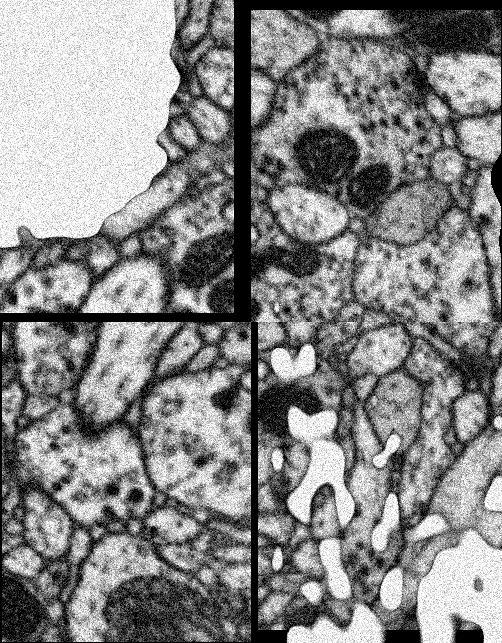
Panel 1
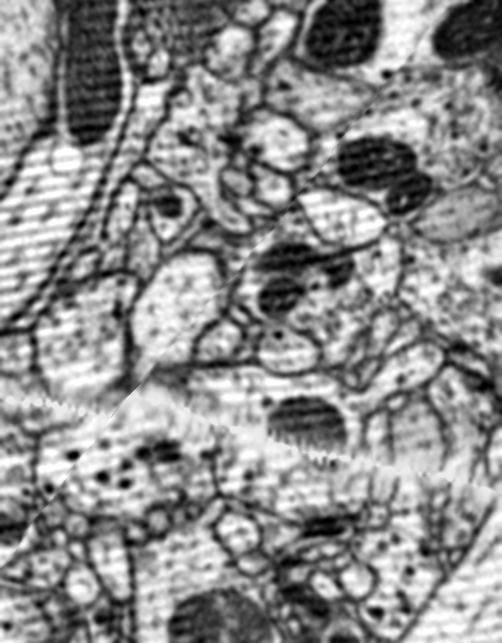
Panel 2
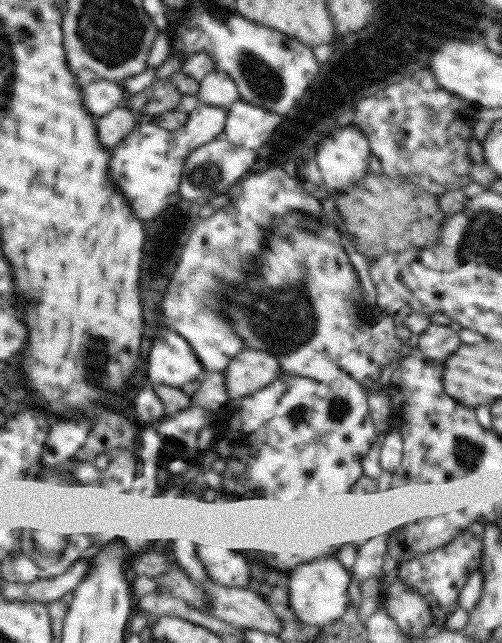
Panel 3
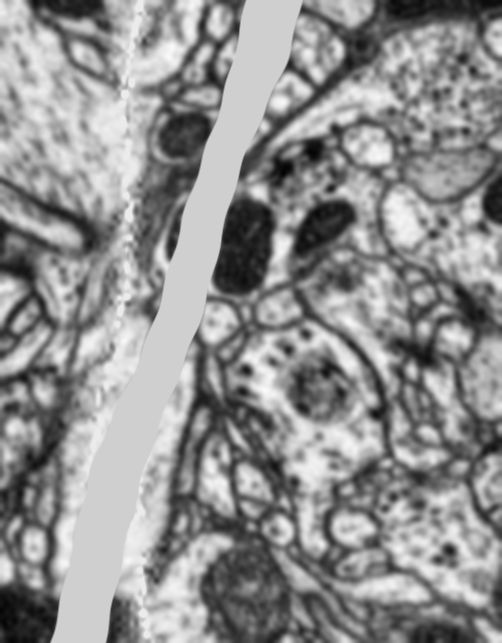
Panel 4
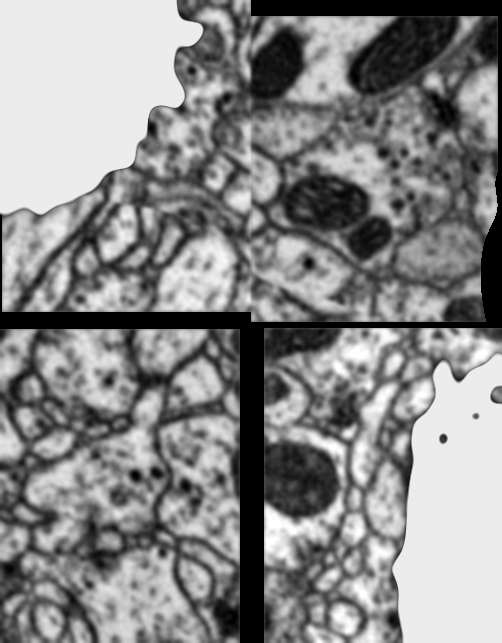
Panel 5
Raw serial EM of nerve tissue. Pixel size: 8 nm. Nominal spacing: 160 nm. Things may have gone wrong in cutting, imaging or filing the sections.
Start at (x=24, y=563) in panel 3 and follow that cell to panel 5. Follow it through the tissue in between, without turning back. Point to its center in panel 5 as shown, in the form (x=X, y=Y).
(x=50, y=621)

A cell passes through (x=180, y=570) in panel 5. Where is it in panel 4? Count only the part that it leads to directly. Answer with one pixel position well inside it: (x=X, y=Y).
(x=250, y=482)

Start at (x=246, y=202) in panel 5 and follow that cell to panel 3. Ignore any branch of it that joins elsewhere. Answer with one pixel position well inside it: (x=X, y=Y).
(x=250, y=127)

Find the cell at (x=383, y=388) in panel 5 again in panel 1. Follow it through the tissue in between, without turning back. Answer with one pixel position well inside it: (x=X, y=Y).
(x=362, y=527)

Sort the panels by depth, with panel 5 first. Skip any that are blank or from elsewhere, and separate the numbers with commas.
5, 2, 1, 4, 3

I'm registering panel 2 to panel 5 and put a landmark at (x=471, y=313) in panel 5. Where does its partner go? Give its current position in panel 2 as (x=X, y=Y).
(x=496, y=268)

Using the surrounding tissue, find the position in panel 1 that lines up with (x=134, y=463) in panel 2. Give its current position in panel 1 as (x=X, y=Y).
(x=68, y=468)

